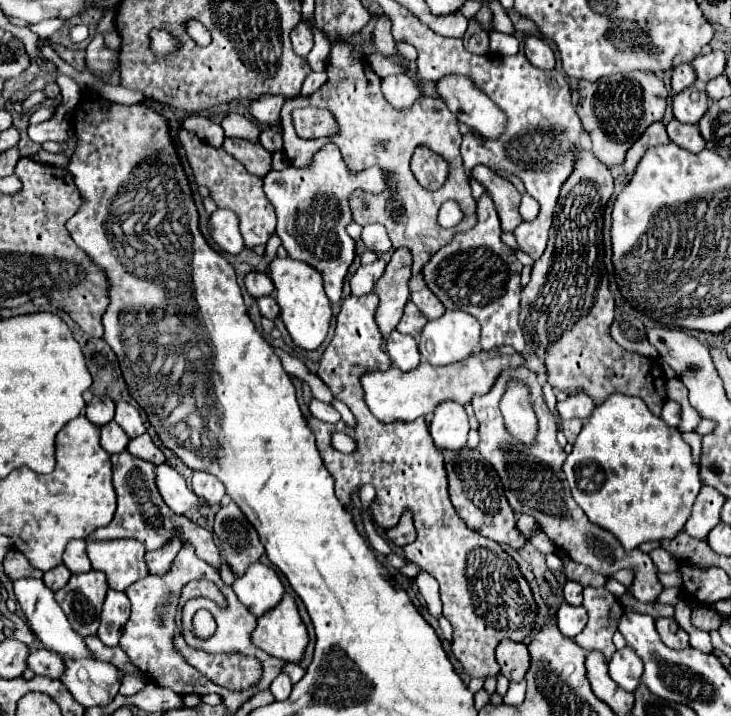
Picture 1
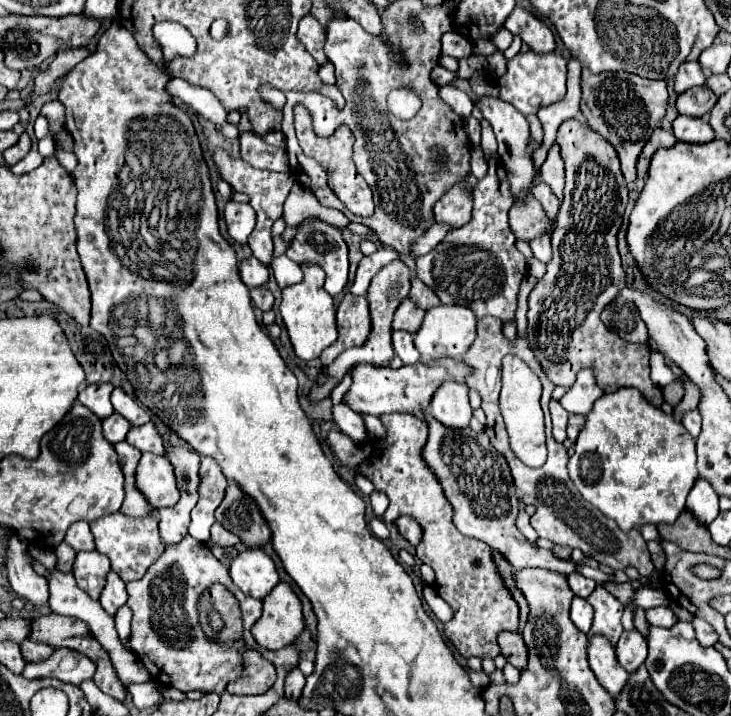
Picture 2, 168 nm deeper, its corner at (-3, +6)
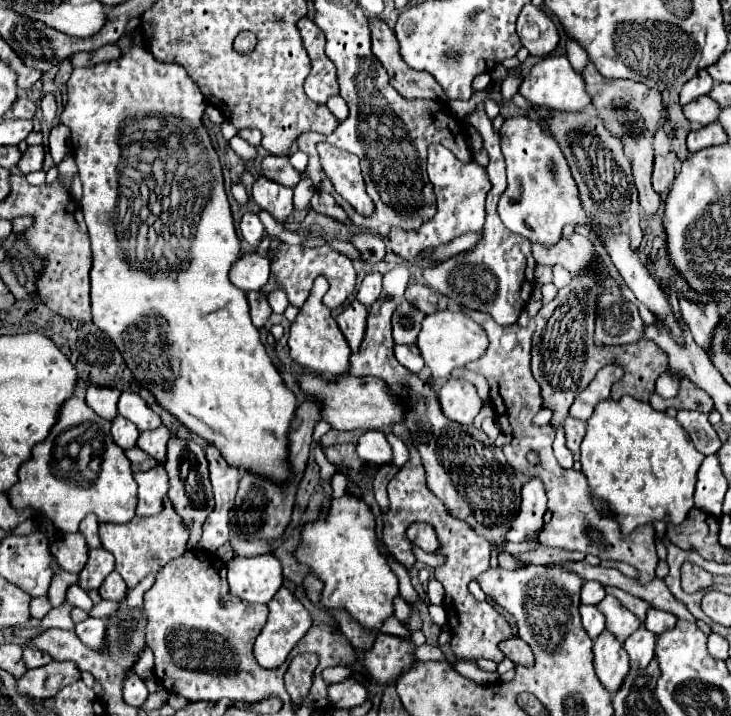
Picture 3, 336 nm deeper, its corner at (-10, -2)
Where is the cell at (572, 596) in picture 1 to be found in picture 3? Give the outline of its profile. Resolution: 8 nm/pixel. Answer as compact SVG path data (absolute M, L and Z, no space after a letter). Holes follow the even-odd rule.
M587 581L581 589L581 603L597 605L605 597L605 587L597 581Z

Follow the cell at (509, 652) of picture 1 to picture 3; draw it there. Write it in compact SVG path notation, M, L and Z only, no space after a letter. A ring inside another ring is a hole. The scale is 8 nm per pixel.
M513 637L513 639L507 639L503 643L499 643L499 649L503 651L505 657L509 657L515 665L525 665L525 667L531 667L533 665L533 653L531 653L531 647L519 639L519 637Z

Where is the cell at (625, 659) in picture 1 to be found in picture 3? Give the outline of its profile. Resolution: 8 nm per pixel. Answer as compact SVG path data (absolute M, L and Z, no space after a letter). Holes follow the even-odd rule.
M639 627L633 635L625 641L625 651L631 659L631 669L643 669L653 659L655 651L655 635L645 627Z

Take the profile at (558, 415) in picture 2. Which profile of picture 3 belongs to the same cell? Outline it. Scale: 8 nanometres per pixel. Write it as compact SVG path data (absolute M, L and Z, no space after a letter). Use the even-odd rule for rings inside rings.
M559 427L559 433L557 433L557 437L555 437L555 443L553 443L553 451L555 451L555 457L557 457L557 461L559 461L559 465L563 467L563 469L571 469L573 467L573 455L571 455L571 451L565 447L565 435L563 435L563 429Z

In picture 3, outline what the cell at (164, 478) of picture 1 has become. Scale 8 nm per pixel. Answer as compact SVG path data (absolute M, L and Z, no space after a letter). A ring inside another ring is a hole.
M155 467L145 473L133 473L139 493L137 493L137 515L157 515L163 509L163 497L167 495L167 473L163 467Z

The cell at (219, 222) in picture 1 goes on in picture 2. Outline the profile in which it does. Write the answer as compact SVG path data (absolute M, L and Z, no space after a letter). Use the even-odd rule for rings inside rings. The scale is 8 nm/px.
M228 201L226 209L224 209L224 221L226 221L226 227L228 227L228 235L236 243L244 245L248 235L252 233L254 225L256 225L256 215L254 215L254 209L248 203Z

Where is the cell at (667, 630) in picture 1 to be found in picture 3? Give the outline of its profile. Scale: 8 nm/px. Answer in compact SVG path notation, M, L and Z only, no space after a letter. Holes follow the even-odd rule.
M649 607L647 611L647 617L645 617L645 627L649 631L653 631L655 635L667 631L667 629L673 629L677 623L677 617L673 613L667 613L667 611L659 611L655 607Z

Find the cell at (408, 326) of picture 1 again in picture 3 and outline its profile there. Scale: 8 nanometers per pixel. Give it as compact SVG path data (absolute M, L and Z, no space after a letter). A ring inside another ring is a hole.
M399 301L397 307L395 307L395 311L393 311L393 317L391 317L395 343L405 343L405 345L415 343L417 335L421 331L423 317L425 315L419 309L415 309L411 303Z

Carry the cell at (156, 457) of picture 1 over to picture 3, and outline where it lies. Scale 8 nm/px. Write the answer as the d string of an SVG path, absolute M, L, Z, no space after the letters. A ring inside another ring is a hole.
M161 425L153 431L143 431L137 439L137 447L141 447L145 453L149 453L157 461L165 461L167 453L167 441L169 441L169 429Z

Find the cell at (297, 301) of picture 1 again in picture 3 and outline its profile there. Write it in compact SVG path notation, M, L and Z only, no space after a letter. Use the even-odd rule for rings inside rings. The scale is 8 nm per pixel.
M317 277L307 303L299 309L299 315L297 315L295 323L291 325L289 353L305 371L321 373L321 375L343 375L343 373L349 373L351 349L347 345L341 329L335 325L331 311L321 303L327 289L329 289L329 283L325 281L325 277Z

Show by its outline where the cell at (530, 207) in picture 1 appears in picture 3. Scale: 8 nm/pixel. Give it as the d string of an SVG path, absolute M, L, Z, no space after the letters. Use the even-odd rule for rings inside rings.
M567 39L567 59L571 61L573 69L577 69L581 73L581 69L587 65L589 57L587 57L587 51L583 51L583 47L573 41L573 39Z

